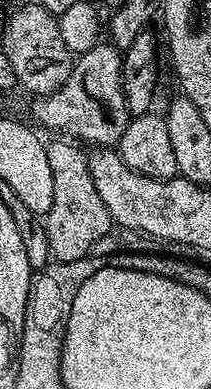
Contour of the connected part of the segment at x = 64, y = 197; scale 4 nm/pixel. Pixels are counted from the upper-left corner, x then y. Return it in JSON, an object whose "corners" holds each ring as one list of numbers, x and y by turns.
{"corners":[[53,139,46,144,47,160,51,166,51,176,55,183,55,199,51,211,43,220,50,254,57,261,81,261,91,254,92,247,113,228,115,222,107,211,107,203,99,197,95,189,95,179,91,179,89,157,86,150,69,139]]}

